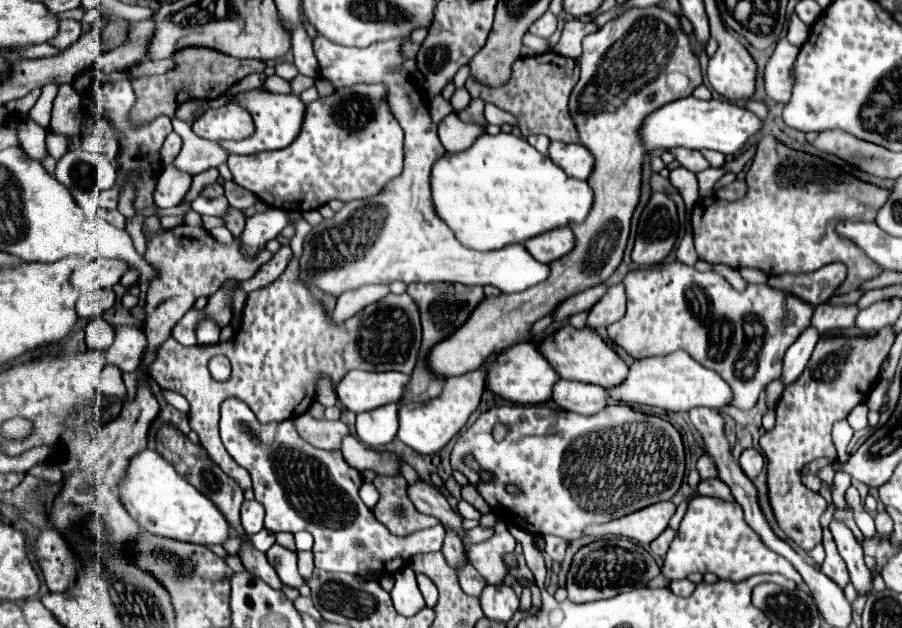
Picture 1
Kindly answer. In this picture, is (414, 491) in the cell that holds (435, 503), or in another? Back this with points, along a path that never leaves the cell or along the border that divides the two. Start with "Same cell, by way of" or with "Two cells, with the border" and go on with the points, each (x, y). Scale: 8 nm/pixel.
Same cell, by way of (425, 495)

